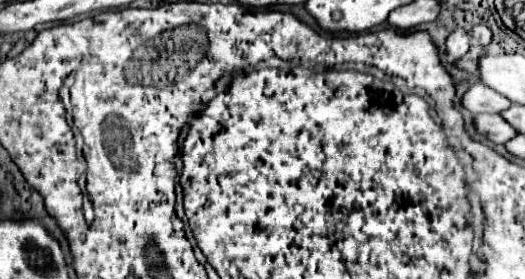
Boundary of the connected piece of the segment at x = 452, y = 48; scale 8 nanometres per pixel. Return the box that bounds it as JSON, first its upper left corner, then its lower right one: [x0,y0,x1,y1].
[445,29,471,59]

